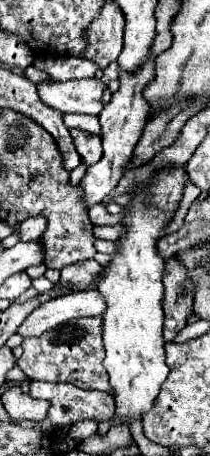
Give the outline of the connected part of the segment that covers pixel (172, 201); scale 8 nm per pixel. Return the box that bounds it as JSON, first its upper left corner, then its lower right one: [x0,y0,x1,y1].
[97,168,185,426]

